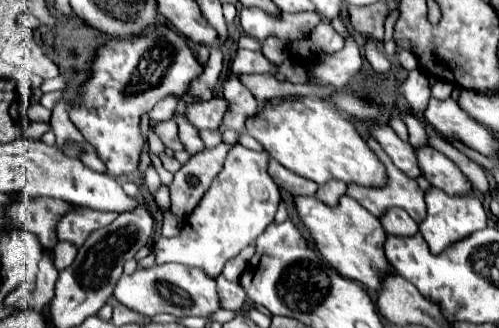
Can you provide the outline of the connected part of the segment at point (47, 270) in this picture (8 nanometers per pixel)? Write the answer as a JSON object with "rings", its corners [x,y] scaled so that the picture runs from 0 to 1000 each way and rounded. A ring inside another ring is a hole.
{"rings":[[[88,765],[80,802],[76,802],[76,857],[72,857],[72,881],[68,881],[68,905],[60,918],[60,936],[68,942],[84,942],[100,924],[100,912],[108,905],[108,863],[116,845],[112,814],[104,808],[104,790],[96,777],[96,765]]]}

